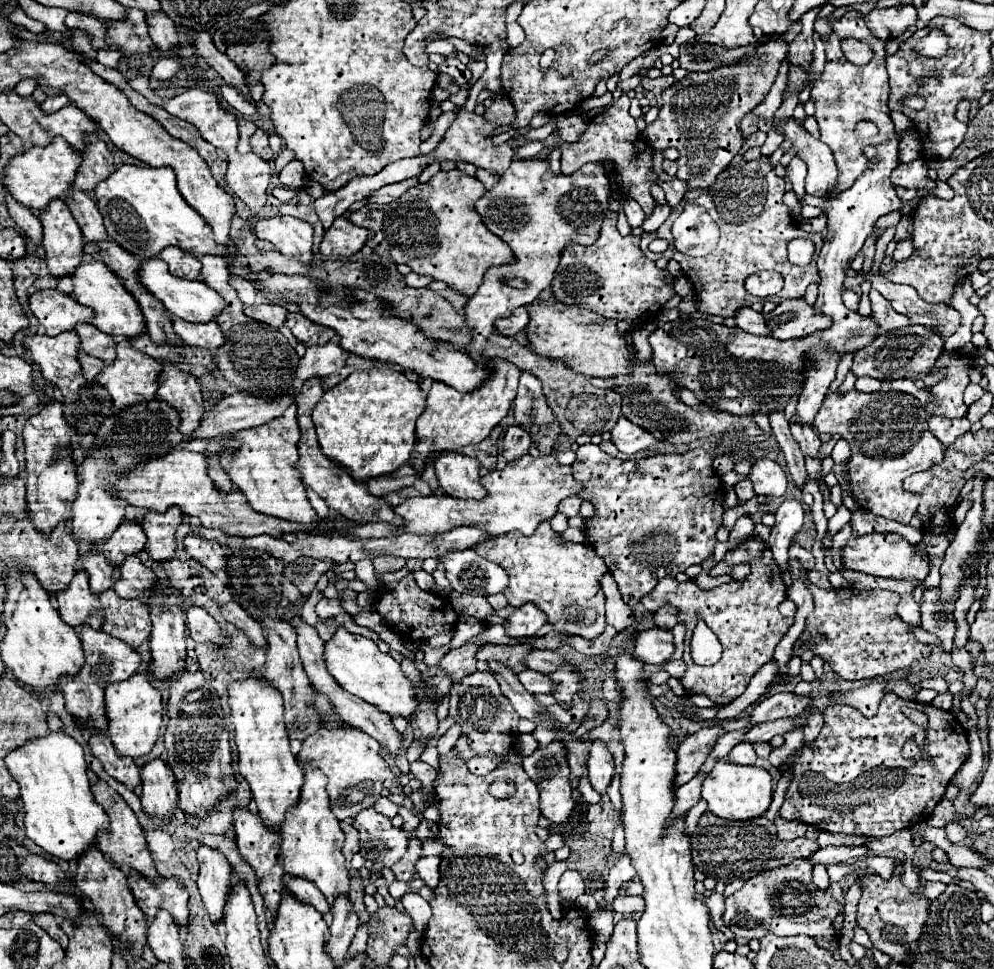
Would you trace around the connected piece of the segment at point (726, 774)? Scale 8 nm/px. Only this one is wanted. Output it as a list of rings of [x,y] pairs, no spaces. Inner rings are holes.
[[[727,759],[715,763],[713,771],[703,781],[703,799],[709,803],[709,811],[727,821],[747,821],[761,817],[773,797],[773,781],[771,775],[755,765],[735,765]]]

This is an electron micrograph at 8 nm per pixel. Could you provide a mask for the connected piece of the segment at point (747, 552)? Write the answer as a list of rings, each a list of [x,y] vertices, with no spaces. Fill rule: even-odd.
[[[751,537],[745,543],[731,549],[725,555],[725,561],[727,561],[727,565],[739,565],[739,563],[751,565],[749,577],[745,581],[733,579],[733,581],[719,585],[715,589],[709,589],[709,591],[699,589],[699,585],[695,581],[679,583],[675,577],[665,577],[657,583],[657,587],[647,597],[641,599],[641,605],[653,615],[659,611],[659,607],[669,604],[679,611],[679,623],[683,621],[685,629],[687,629],[685,653],[683,653],[687,671],[683,673],[683,677],[679,681],[683,683],[687,695],[701,693],[719,705],[727,705],[727,703],[735,701],[745,691],[745,687],[747,687],[749,679],[755,675],[755,671],[773,659],[775,645],[781,641],[781,637],[791,627],[789,619],[787,619],[787,627],[785,627],[785,617],[777,609],[779,603],[785,601],[787,593],[785,593],[785,583],[781,579],[781,569],[775,565],[775,561],[771,557],[771,549],[763,541]],[[699,617],[719,637],[719,641],[723,645],[721,661],[711,667],[695,665],[691,659],[691,653],[689,653],[691,635],[693,635],[693,629],[695,629]]]

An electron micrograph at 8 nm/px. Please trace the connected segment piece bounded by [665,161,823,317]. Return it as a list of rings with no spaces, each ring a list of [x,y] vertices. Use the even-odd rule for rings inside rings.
[[[741,161],[739,165],[735,167],[729,165],[723,173],[719,173],[711,189],[693,189],[685,193],[685,197],[693,197],[693,201],[701,203],[707,209],[707,213],[719,225],[719,231],[721,231],[721,239],[717,247],[705,257],[687,257],[673,247],[667,249],[665,253],[665,257],[681,265],[685,277],[693,283],[697,299],[699,299],[699,307],[697,307],[699,313],[735,317],[737,309],[751,307],[755,302],[764,304],[772,301],[778,305],[785,299],[799,299],[805,295],[811,283],[819,283],[817,255],[823,245],[823,235],[805,233],[803,229],[795,225],[795,219],[791,217],[789,209],[783,203],[783,193],[765,193],[765,191],[773,191],[781,183],[783,183],[783,177],[773,173],[773,165],[769,165],[769,161],[761,161],[761,163]],[[737,185],[755,185],[755,187],[737,187]],[[741,189],[751,189],[755,193],[739,193]],[[795,237],[805,237],[815,243],[815,253],[807,267],[797,267],[789,263],[787,259],[787,243]],[[761,269],[773,269],[783,275],[785,287],[781,293],[761,299],[745,291],[745,279],[751,273]]]

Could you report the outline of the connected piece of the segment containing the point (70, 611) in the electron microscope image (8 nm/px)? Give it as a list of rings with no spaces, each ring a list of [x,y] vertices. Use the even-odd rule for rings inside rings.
[[[85,571],[75,573],[69,589],[55,595],[59,605],[61,619],[71,627],[89,625],[93,629],[103,627],[103,613],[99,605],[99,597],[89,589],[89,577]]]

